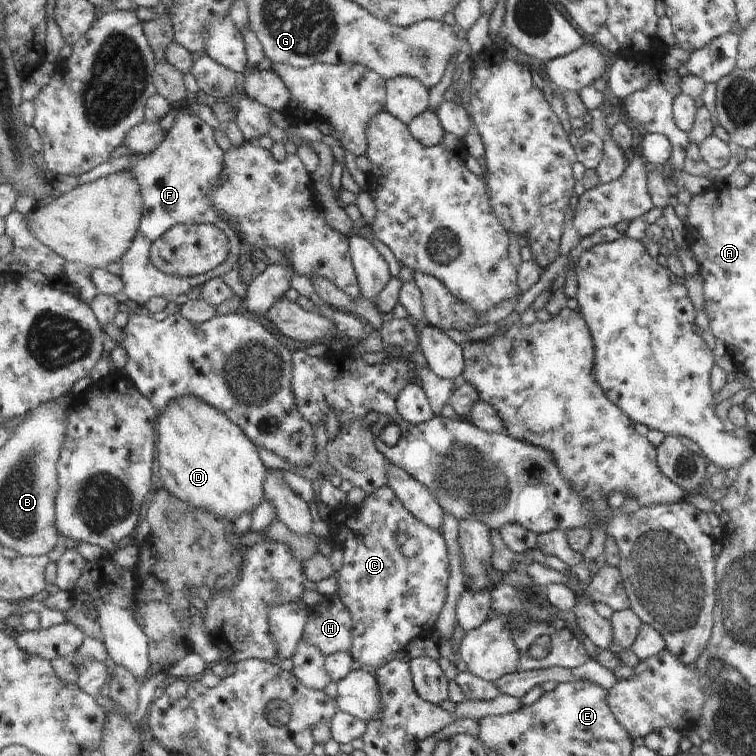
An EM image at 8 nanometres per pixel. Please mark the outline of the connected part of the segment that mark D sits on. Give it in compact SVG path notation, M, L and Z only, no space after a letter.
M185 395L184 398L172 400L161 411L161 418L158 420L158 462L160 478L169 492L172 492L176 497L179 497L184 503L189 503L190 507L204 508L217 515L220 519L233 521L243 512L252 512L252 510L261 504L265 498L264 480L268 474L268 468L261 462L257 445L233 422L221 409L214 407L212 404L205 402L202 398Z

